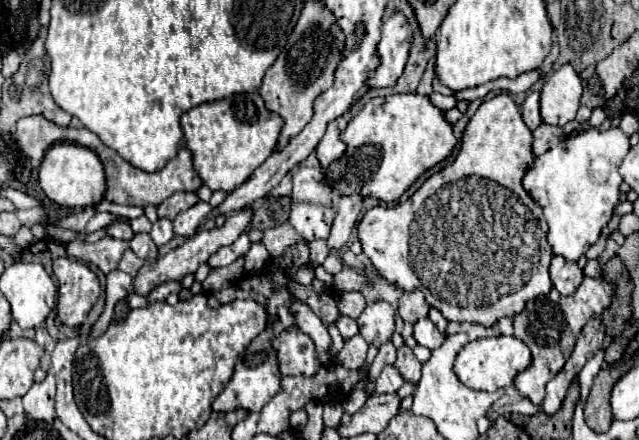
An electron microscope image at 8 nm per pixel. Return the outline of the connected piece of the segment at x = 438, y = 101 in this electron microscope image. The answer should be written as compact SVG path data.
M437 92L429 94L429 100L439 110L449 110L449 108L453 108L457 104L457 100L453 96L443 96L443 94L437 94Z

